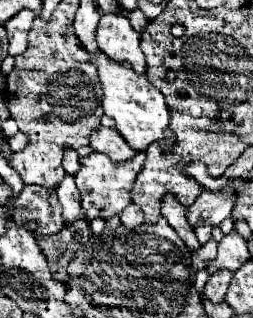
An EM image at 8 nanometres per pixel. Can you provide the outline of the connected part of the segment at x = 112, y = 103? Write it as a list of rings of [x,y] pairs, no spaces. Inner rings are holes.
[[[99,53],[97,57],[91,57],[91,63],[97,67],[103,83],[105,115],[115,119],[117,131],[127,139],[129,147],[135,151],[147,151],[151,143],[165,141],[165,151],[169,151],[175,143],[175,135],[169,129],[169,107],[165,97],[147,81],[145,75],[137,75],[131,67],[109,61],[107,55]]]

